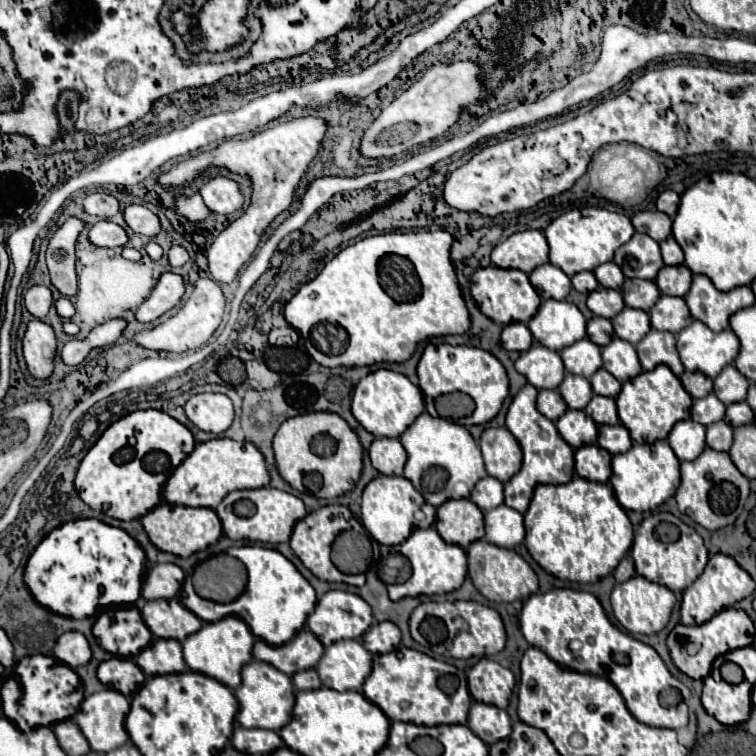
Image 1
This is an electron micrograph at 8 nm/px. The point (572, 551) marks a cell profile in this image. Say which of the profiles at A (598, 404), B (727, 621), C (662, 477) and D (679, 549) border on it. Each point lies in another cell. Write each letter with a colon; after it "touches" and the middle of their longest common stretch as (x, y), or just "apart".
A: apart
B: apart
C: touches (616, 498)
D: touches (633, 539)

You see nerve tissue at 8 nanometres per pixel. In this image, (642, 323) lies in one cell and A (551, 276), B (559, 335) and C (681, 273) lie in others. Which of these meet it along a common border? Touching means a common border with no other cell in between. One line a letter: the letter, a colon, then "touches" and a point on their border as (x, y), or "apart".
A: apart
B: apart
C: apart

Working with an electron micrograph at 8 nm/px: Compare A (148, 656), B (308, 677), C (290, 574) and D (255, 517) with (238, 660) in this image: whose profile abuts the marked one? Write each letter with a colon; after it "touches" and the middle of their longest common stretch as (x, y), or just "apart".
A: touches (183, 657)
B: apart
C: touches (238, 618)
D: apart

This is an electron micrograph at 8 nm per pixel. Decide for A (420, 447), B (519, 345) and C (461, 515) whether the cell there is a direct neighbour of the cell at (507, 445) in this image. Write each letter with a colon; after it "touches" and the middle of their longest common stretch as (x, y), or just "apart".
A: touches (482, 457)
B: apart
C: apart

